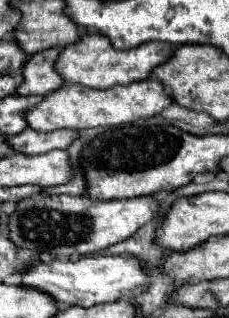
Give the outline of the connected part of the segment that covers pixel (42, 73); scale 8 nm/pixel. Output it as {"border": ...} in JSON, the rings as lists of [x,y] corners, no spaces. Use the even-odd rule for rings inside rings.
{"border":[[[57,48],[43,50],[41,54],[31,54],[23,66],[23,84],[17,88],[19,96],[47,96],[49,92],[57,90],[63,80],[55,70]]]}

